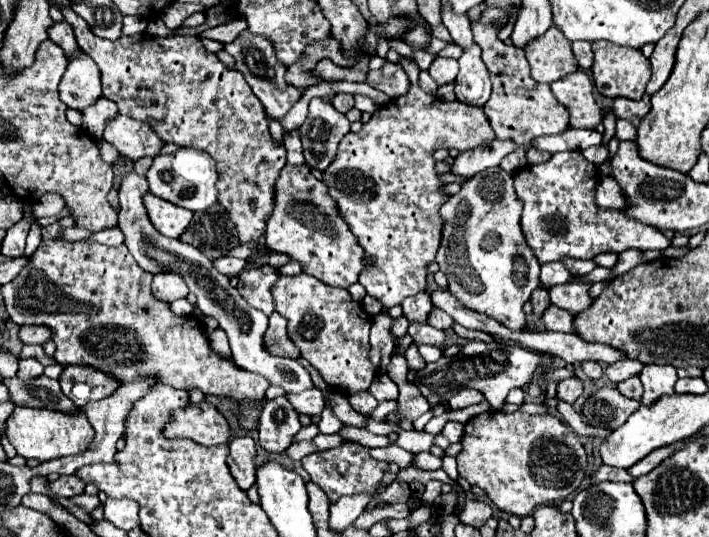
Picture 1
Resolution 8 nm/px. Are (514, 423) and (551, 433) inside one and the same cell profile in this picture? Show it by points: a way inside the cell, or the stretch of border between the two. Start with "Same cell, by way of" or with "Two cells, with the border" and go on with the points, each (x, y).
Same cell, by way of (535, 422)

